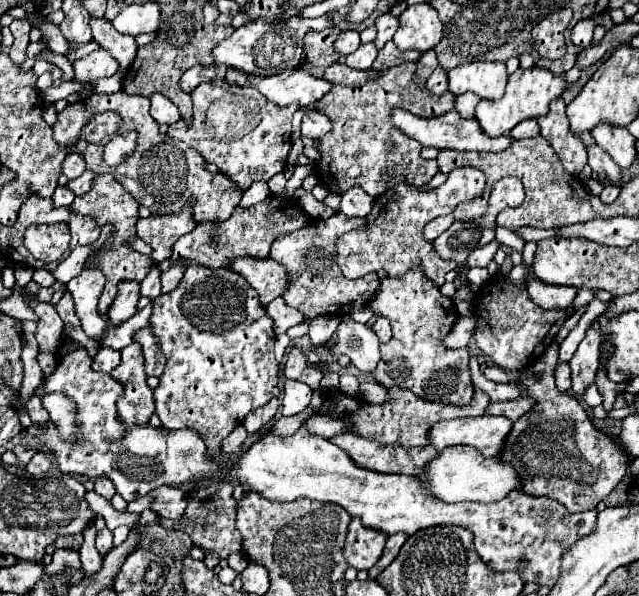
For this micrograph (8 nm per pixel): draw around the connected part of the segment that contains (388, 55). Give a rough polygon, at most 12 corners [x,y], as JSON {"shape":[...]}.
{"shape":[[393,41],[379,51],[373,69],[389,69],[417,61],[421,53],[401,51]]}

